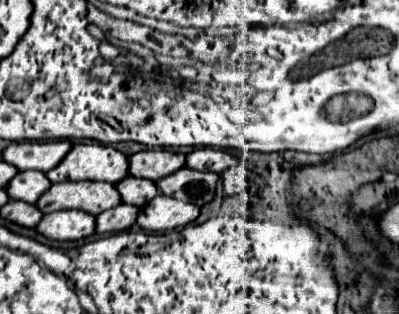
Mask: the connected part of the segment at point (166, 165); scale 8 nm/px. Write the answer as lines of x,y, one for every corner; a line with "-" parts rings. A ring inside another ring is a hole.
143,150
129,156
129,176
147,178
153,182
157,182
167,174
177,172
183,166
185,166
185,156
167,150

